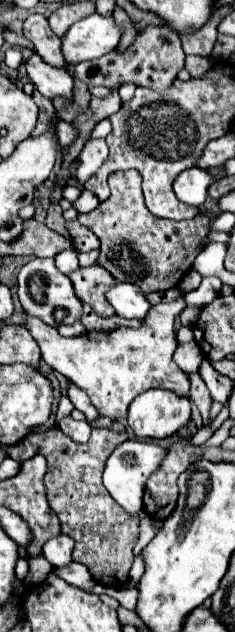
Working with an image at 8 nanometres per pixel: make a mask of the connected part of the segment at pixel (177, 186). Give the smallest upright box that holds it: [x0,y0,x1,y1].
[173,168,219,206]

